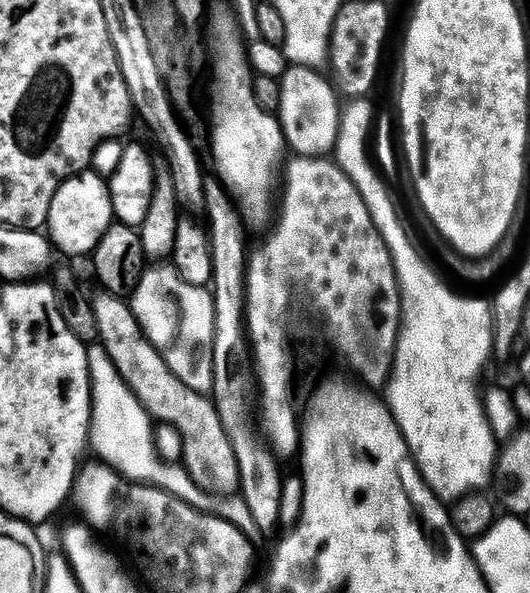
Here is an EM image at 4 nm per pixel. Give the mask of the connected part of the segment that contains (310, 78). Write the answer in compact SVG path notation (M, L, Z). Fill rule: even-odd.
M289 67L279 81L280 112L278 119L284 130L284 138L289 149L301 157L327 157L338 142L342 103L332 89L333 81L324 77L323 71L315 68Z

